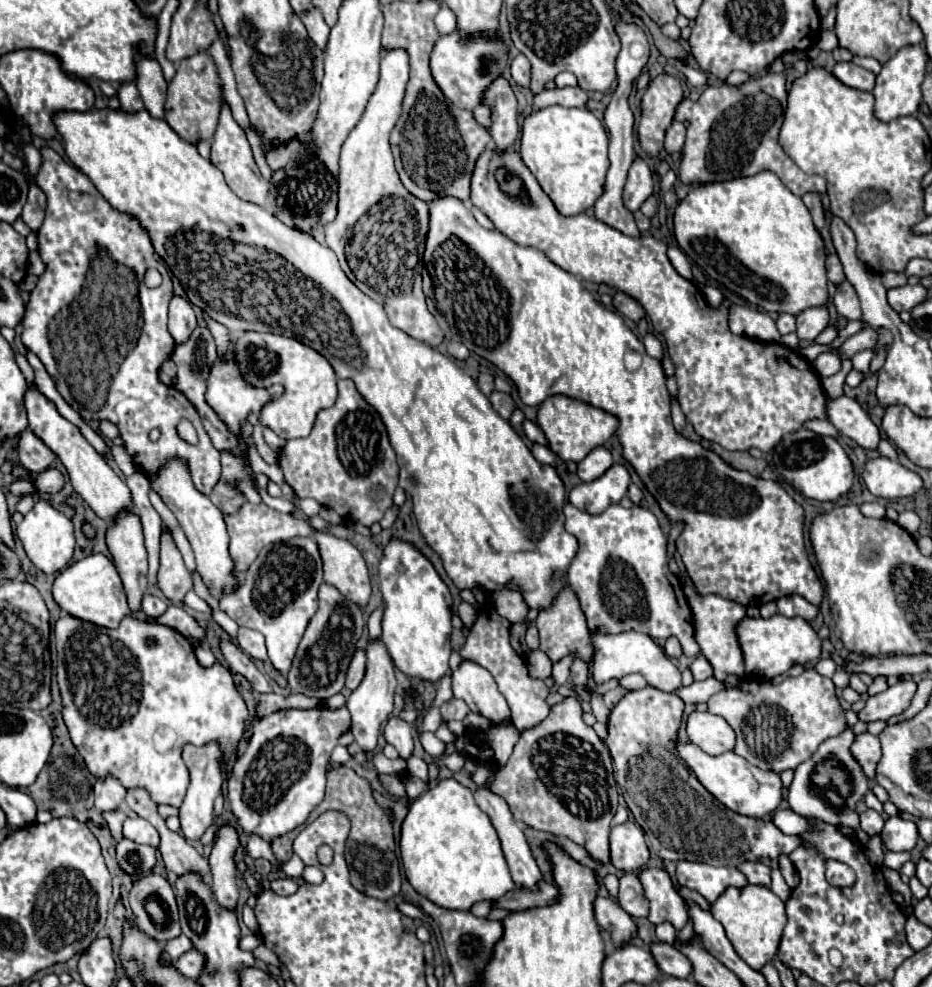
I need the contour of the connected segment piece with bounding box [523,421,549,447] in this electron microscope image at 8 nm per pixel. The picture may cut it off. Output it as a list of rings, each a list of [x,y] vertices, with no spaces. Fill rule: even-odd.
[[[525,421],[523,423],[523,427],[525,427],[525,435],[527,435],[527,439],[529,441],[533,441],[533,443],[539,443],[539,445],[549,445],[547,443],[547,439],[545,439],[545,433],[535,425],[535,423],[531,423],[531,421]]]

